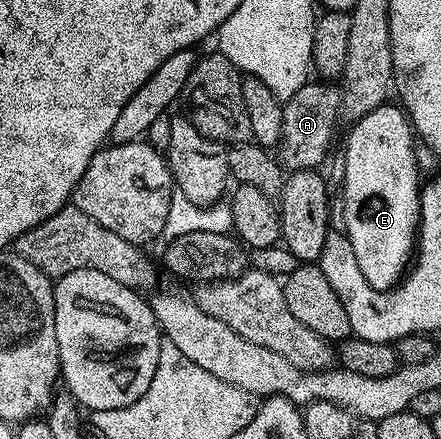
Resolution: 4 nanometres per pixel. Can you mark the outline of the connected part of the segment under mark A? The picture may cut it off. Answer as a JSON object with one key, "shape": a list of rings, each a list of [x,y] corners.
{"shape":[[[306,83],[302,89],[295,91],[295,95],[284,102],[283,135],[279,146],[280,156],[290,170],[317,169],[325,161],[327,147],[333,141],[333,128],[337,125],[337,112],[341,109],[343,93],[336,84],[321,83],[313,85]]]}

